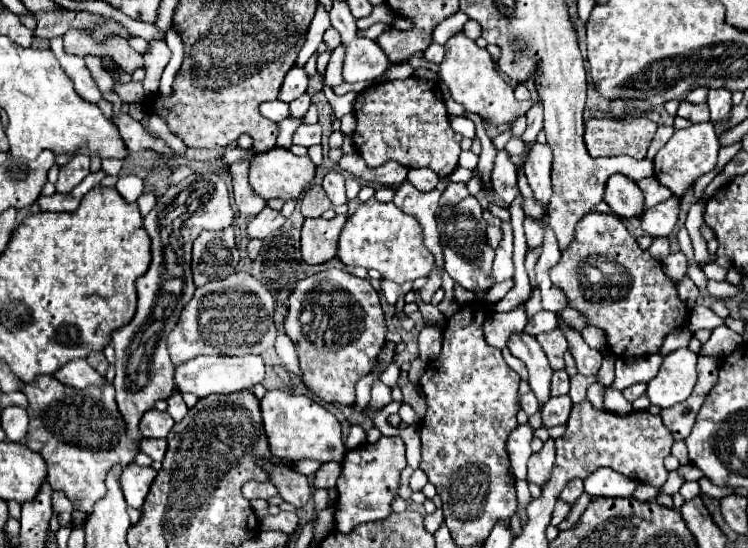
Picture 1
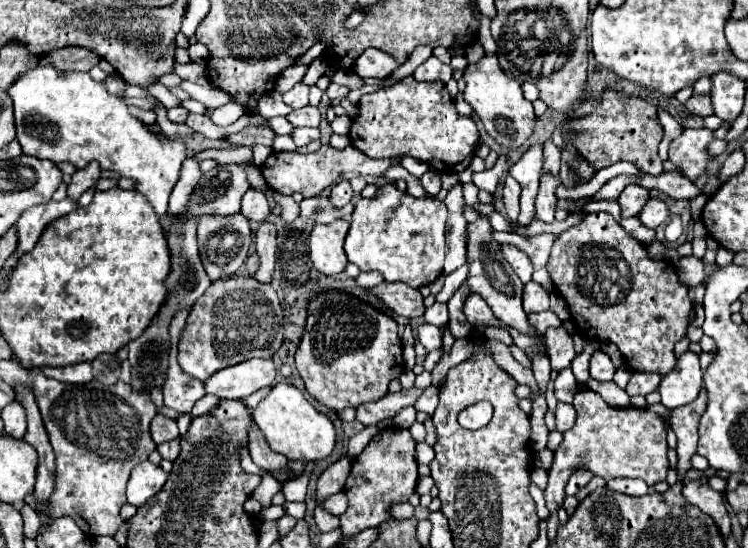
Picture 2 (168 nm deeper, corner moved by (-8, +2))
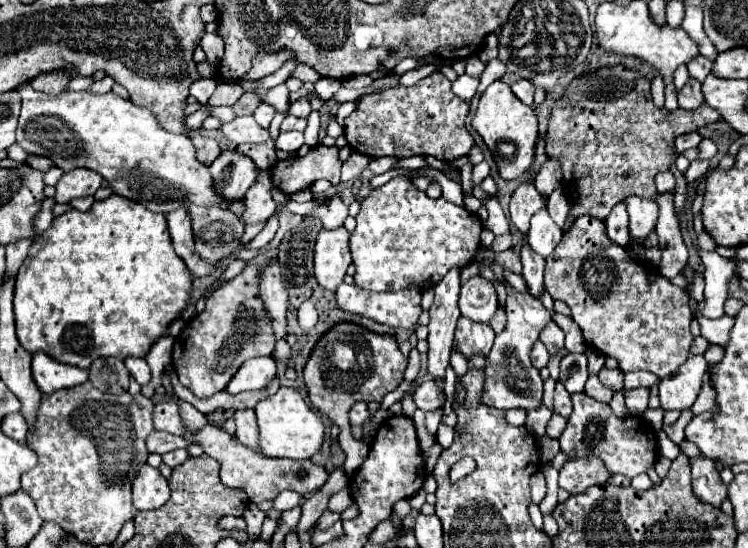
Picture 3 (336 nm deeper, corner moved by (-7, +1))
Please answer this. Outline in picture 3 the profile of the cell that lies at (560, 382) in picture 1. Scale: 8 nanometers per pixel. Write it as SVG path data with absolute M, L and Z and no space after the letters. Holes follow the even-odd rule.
M556 382L556 392L554 392L554 414L560 414L564 418L568 418L572 412L572 402L570 402L570 394L566 392L562 382Z

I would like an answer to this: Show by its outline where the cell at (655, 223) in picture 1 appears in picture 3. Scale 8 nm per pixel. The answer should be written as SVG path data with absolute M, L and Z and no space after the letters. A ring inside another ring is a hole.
M628 196L624 202L626 202L628 218L630 218L628 222L630 236L636 240L642 240L656 226L658 204L654 200L644 200L638 196Z

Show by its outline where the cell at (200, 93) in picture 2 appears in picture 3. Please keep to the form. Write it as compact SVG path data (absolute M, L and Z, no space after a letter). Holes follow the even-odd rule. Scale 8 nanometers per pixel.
M252 116L236 118L230 124L222 126L222 132L226 138L234 144L244 144L244 142L266 142L268 140L268 130L260 128Z

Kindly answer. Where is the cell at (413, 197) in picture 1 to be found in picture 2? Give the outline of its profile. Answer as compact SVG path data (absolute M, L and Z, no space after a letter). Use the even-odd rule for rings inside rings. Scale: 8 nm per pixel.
M401 157L401 163L403 163L403 167L405 167L413 177L417 177L417 179L429 169L427 163L417 161L417 159L413 159L413 157Z

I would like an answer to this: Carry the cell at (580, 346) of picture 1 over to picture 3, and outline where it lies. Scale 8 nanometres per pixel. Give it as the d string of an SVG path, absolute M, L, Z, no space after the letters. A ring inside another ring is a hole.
M602 368L600 370L600 382L610 388L610 390L622 390L624 388L624 374L620 370L608 370L608 368Z

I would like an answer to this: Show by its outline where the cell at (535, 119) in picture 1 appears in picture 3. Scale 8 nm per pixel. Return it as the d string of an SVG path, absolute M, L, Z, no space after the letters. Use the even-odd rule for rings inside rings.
M524 244L520 250L520 260L522 260L522 278L526 280L528 294L532 298L540 298L544 294L544 280L542 280L544 258L536 256L536 252L532 252L528 244Z

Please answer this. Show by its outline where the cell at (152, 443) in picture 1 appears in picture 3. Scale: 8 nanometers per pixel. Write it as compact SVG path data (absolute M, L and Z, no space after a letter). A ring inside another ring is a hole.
M174 450L174 452L164 454L164 456L162 456L162 460L164 460L164 464L166 464L166 466L176 468L176 466L180 466L188 456L190 456L190 454L188 454L188 450Z

